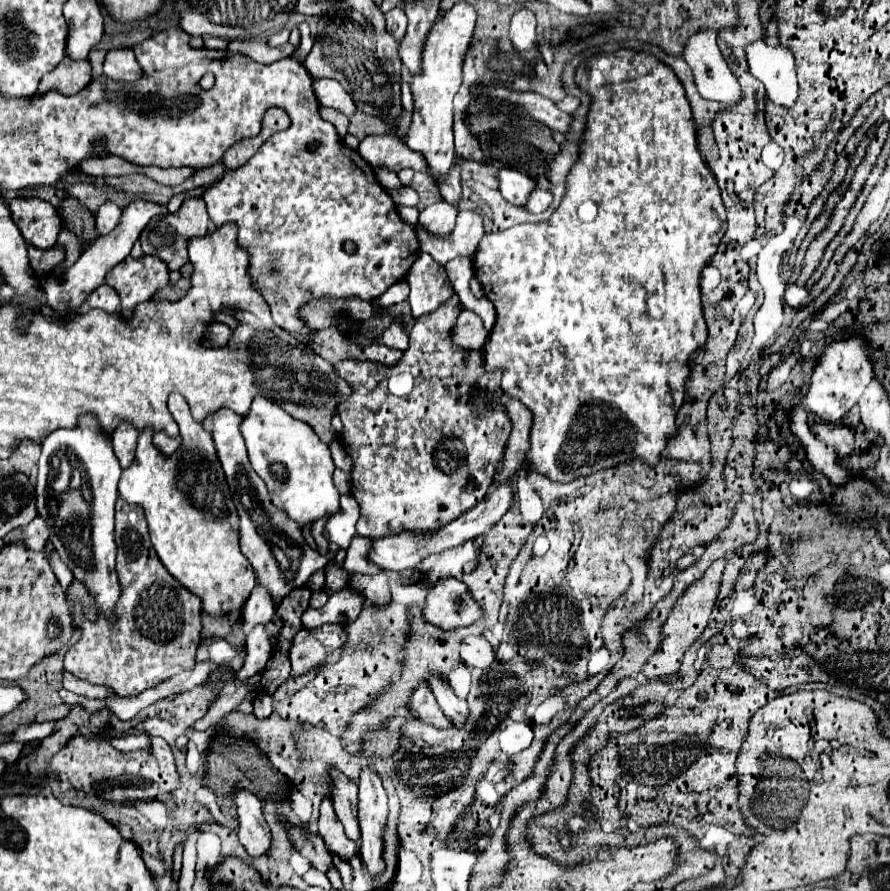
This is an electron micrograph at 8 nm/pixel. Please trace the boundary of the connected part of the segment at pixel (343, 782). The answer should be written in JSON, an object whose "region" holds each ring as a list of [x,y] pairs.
{"region":[[[331,770],[331,776],[335,780],[335,792],[333,792],[333,806],[339,822],[345,826],[347,838],[357,842],[361,838],[359,830],[359,796],[357,796],[357,784],[347,780],[337,770]]]}

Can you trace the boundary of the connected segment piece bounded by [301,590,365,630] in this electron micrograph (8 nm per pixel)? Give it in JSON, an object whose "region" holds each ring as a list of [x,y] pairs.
{"region":[[[341,590],[329,598],[325,608],[319,610],[305,610],[301,620],[303,620],[303,630],[315,630],[321,624],[351,624],[357,620],[361,608],[363,608],[363,596],[355,596],[347,590]]]}

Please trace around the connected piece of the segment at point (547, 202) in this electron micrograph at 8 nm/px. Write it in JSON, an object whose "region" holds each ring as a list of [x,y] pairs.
{"region":[[[533,190],[531,198],[529,198],[529,204],[527,204],[527,210],[529,212],[535,212],[535,214],[541,214],[545,212],[553,202],[553,194],[549,190]]]}

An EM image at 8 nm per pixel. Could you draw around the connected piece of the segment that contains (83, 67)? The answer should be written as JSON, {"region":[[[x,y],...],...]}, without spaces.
{"region":[[[63,58],[63,62],[43,76],[37,94],[47,94],[51,90],[63,92],[63,96],[73,96],[77,90],[83,90],[91,82],[91,66],[89,60],[69,60]]]}

